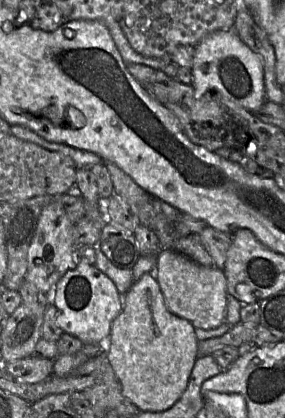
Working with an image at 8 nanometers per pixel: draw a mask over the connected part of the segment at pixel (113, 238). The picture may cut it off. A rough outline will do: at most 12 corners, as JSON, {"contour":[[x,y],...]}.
{"contour":[[106,222],[98,242],[117,268],[141,256],[133,233]]}

